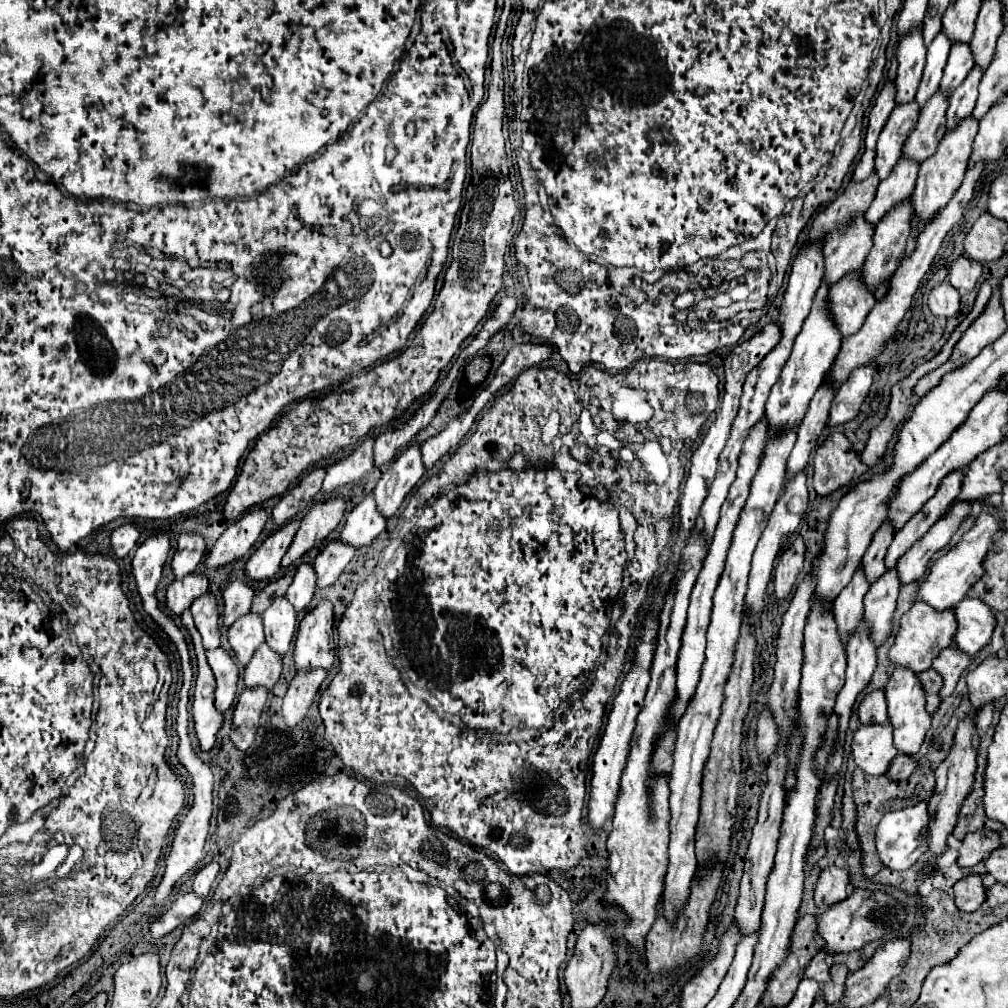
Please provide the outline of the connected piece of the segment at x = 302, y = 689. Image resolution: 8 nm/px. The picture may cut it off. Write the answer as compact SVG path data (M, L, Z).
M316 669L316 673L302 673L302 675L296 675L290 685L288 685L288 691L284 695L284 705L282 705L282 715L284 715L284 721L288 727L296 727L300 725L306 715L308 715L308 709L324 681L326 673L320 669Z

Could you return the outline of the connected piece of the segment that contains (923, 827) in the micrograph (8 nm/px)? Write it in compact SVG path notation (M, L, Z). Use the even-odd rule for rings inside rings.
M924 801L918 805L912 805L912 807L900 809L900 811L886 813L876 829L876 849L878 849L880 861L886 867L896 869L896 871L904 871L910 865L914 865L928 851L926 831L928 831L930 821L932 821L932 817L928 813L928 803L924 803Z

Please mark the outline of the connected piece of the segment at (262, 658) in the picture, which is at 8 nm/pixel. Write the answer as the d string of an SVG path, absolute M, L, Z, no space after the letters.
M264 643L260 645L260 649L256 649L252 661L244 669L244 685L246 689L266 687L270 691L278 683L280 673L282 659L276 657L276 653L272 653L272 649L268 649L268 645Z

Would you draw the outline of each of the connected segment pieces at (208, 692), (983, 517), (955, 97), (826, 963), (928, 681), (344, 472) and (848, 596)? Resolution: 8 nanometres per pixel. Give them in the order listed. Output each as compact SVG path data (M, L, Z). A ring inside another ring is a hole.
M184 613L182 617L184 627L188 629L192 637L192 645L196 651L198 661L198 675L196 675L196 687L194 687L194 703L192 703L192 717L194 717L194 733L200 743L200 751L210 751L216 741L216 731L222 727L222 715L214 709L214 689L216 681L212 677L212 669L206 663L202 637L198 629L192 623L192 615Z
M980 513L978 521L974 523L974 527L962 537L962 541L952 547L946 555L942 555L930 569L928 577L920 583L920 591L918 591L918 601L924 601L928 605L932 605L934 609L950 609L956 603L960 603L968 589L980 579L984 577L984 559L990 551L990 545L994 541L996 535L1000 535L1004 531L1004 527L1000 525L1002 521L996 519L990 513Z
M974 67L972 73L968 73L968 79L964 79L964 85L960 85L960 89L956 89L956 93L952 93L950 107L946 111L946 131L956 129L966 117L970 117L970 113L976 105L980 79L982 79L982 73L980 73L980 69Z
M824 949L818 951L818 955L812 959L812 963L806 967L804 977L806 979L816 979L820 983L828 983L830 981L830 967L832 967L832 955L826 953Z
M928 669L928 671L922 671L920 675L920 681L924 681L924 691L926 691L926 697L928 697L928 713L932 715L938 705L942 703L942 697L940 697L940 689L944 685L944 679L940 677L938 671L934 669Z
M368 437L358 449L354 449L346 459L342 459L340 463L332 465L326 473L324 485L322 485L322 493L324 495L332 495L336 489L344 487L344 485L354 485L358 483L368 471L372 471L372 445L374 439Z
M856 573L856 577L852 577L850 585L842 589L842 593L836 597L834 601L834 621L838 625L838 635L840 639L846 643L848 637L858 629L858 623L862 621L864 615L864 593L868 591L868 583L864 581L864 573Z

